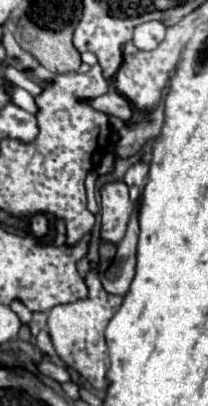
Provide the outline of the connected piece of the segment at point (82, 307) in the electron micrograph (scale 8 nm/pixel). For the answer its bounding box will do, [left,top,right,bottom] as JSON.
[48,270,122,390]

